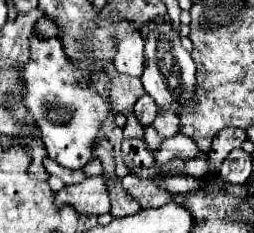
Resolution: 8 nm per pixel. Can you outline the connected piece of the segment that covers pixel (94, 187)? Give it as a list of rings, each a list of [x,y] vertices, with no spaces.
[[[91,175],[77,185],[65,185],[55,195],[57,205],[71,205],[77,213],[103,215],[109,213],[109,191],[101,175]]]

